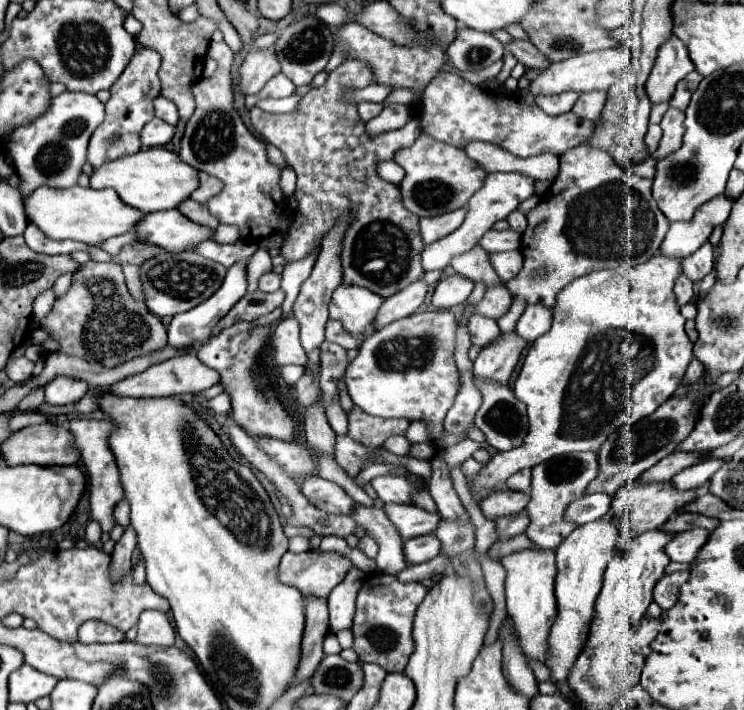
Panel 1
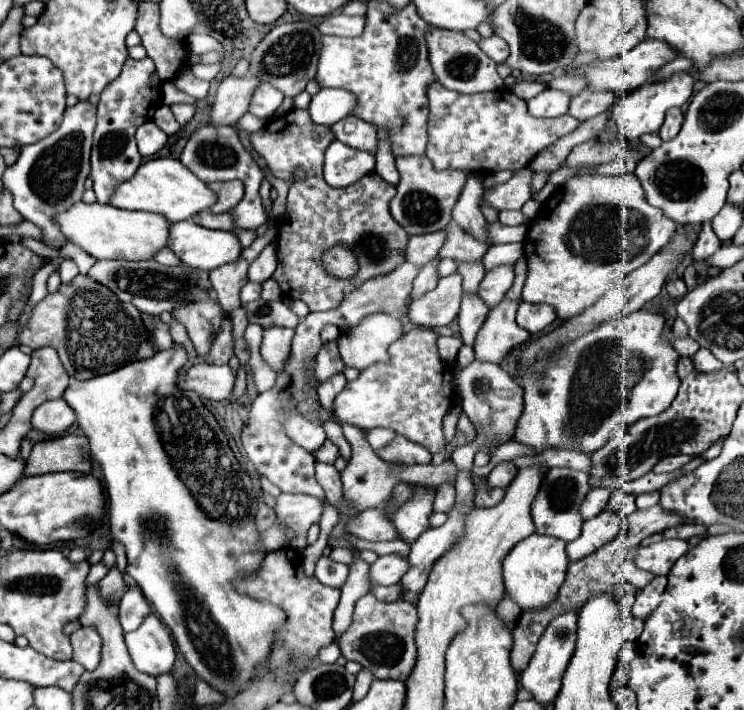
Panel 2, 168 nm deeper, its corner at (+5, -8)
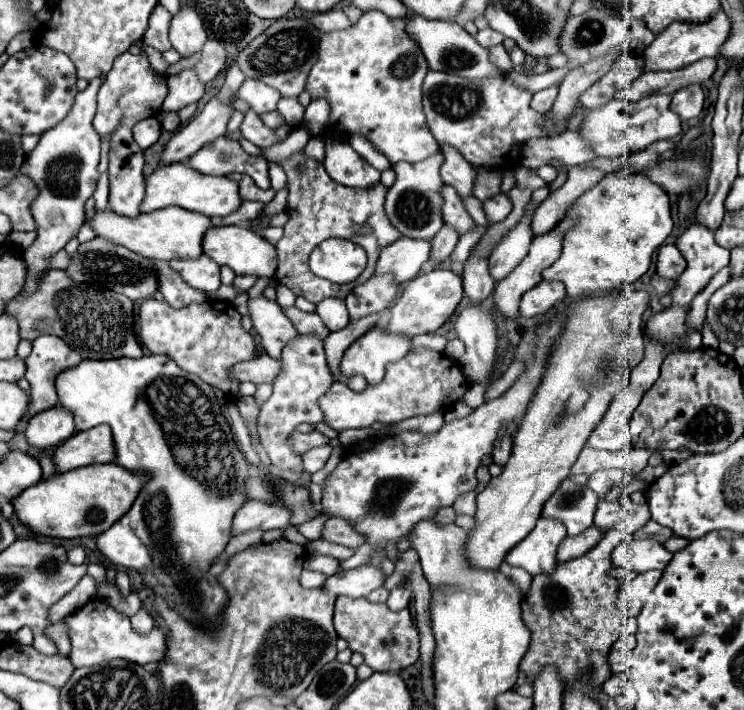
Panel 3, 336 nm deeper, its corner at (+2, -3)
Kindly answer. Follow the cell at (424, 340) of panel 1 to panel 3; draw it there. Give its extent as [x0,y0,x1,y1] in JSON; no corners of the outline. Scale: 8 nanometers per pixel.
[320,349,468,431]

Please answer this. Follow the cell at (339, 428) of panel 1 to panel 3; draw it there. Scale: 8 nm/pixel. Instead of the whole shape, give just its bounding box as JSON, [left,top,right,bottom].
[324,315,380,381]

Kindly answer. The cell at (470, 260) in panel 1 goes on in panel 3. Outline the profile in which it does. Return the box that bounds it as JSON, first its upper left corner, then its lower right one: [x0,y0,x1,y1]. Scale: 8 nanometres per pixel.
[442,185,476,235]

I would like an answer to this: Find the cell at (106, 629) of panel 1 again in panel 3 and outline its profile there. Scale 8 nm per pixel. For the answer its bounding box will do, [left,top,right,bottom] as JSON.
[66,599,168,667]

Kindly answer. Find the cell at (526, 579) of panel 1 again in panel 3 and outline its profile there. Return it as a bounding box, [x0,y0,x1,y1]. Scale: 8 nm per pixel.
[506,517,566,577]

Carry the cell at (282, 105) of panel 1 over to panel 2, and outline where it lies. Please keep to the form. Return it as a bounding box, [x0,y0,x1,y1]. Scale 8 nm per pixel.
[235,114,267,132]

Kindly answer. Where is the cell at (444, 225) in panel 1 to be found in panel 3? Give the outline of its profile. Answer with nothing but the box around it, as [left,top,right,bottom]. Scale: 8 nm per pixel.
[376,237,430,283]

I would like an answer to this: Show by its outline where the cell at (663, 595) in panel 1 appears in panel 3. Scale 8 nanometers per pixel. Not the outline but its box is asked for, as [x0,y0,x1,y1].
[618,571,662,617]

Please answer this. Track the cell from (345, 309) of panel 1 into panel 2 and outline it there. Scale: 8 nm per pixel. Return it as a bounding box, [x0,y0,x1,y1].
[337,314,403,372]

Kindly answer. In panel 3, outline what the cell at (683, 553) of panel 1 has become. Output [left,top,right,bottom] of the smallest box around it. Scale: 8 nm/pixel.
[612,539,674,573]

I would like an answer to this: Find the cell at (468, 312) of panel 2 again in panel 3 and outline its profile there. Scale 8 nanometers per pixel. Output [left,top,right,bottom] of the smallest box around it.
[462,253,494,305]

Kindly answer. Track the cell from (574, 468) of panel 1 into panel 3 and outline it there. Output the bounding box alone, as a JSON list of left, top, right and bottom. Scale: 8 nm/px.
[542,479,598,535]

